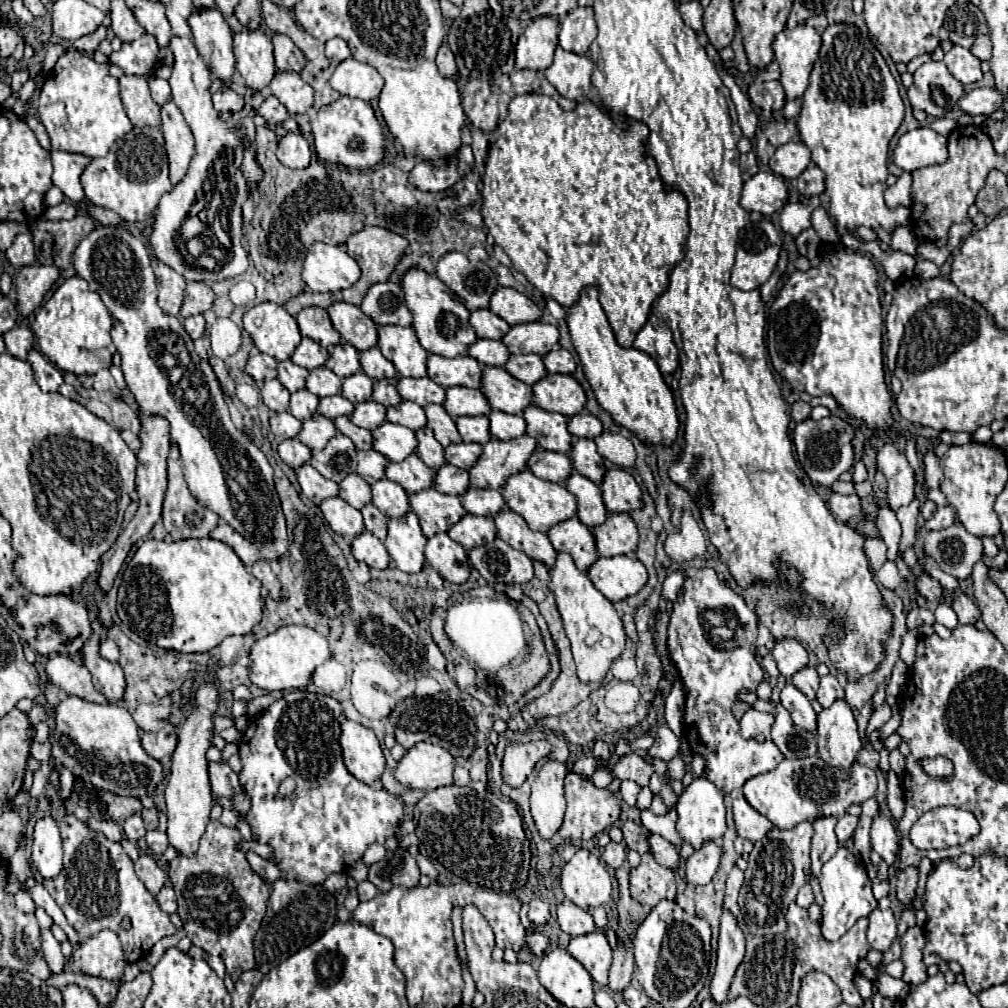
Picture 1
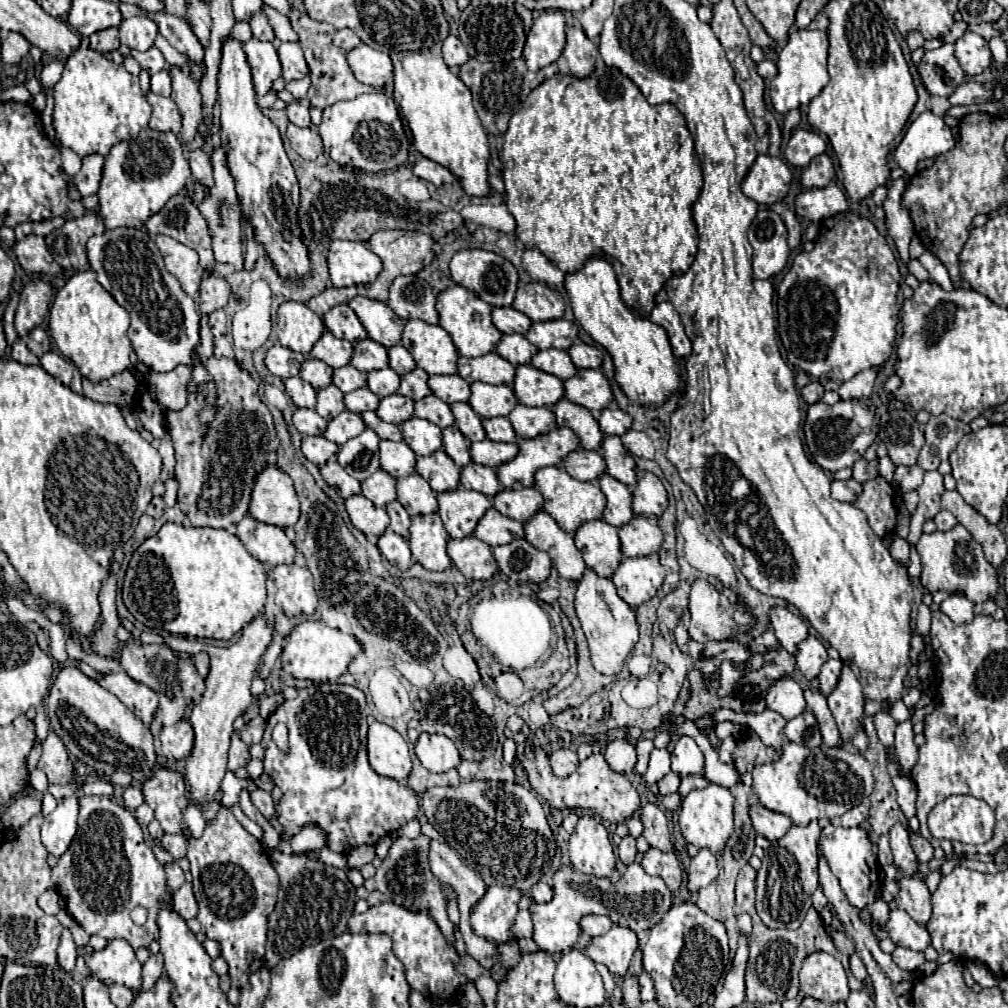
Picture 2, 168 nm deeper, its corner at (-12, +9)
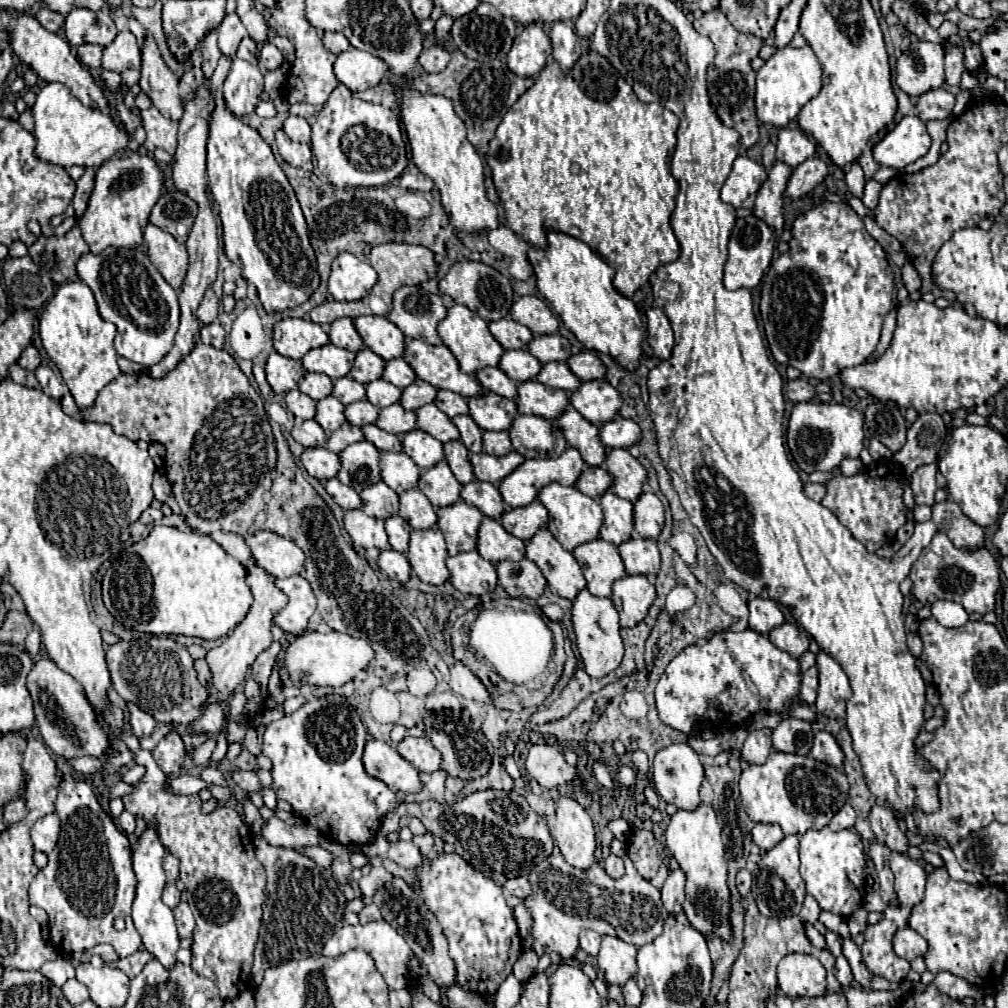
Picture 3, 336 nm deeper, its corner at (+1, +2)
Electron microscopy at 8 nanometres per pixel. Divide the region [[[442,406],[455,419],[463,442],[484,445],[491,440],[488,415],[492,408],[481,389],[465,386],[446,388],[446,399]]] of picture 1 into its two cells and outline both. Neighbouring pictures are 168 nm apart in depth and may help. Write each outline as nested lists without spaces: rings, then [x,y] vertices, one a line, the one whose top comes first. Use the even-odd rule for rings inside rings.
[[[465,386],[446,388],[446,399],[442,406],[454,419],[462,416],[488,416],[492,410],[481,389]]]
[[[462,416],[455,418],[459,435],[465,443],[475,442],[484,445],[491,440],[488,416]]]

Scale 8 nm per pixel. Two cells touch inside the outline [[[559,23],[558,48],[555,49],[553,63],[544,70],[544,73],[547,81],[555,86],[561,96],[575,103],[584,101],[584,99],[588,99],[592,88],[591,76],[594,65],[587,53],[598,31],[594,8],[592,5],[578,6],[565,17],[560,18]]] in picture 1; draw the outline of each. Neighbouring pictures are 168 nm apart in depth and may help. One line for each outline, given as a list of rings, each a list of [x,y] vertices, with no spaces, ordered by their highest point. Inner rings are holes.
[[[578,6],[560,18],[558,46],[575,54],[587,54],[597,36],[593,6]]]
[[[558,46],[553,63],[544,73],[561,96],[576,103],[589,97],[593,67],[588,54],[575,54]]]

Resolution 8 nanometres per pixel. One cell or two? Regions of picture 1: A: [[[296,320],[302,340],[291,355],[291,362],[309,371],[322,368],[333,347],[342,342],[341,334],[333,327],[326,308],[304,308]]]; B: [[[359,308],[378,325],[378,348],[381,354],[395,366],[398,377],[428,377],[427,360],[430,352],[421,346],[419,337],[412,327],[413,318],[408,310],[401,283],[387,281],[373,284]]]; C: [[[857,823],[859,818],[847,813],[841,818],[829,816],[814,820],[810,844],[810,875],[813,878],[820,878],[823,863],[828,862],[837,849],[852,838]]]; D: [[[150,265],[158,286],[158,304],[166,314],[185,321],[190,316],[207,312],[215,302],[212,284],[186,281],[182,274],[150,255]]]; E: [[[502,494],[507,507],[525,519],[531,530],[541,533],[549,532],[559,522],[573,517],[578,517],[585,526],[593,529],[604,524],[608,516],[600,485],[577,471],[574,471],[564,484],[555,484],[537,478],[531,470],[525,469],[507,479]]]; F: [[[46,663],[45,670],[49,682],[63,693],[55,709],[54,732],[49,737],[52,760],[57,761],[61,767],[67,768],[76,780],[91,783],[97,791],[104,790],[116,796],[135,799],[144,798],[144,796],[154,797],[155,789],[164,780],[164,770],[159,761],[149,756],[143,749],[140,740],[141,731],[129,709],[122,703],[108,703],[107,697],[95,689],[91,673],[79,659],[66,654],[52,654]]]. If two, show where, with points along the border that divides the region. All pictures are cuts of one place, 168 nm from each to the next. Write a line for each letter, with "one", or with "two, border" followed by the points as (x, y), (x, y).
A: two, border (302, 337), (310, 337), (330, 350)
B: two, border (378, 325), (397, 324), (411, 327)
C: two, border (838, 818), (833, 828), (837, 842), (840, 845)
D: two, border (187, 282), (184, 287), (183, 300), (178, 315)
E: two, border (564, 484), (564, 487), (575, 498), (577, 516)
F: two, border (63, 695), (71, 694), (83, 697), (88, 701), (107, 703)

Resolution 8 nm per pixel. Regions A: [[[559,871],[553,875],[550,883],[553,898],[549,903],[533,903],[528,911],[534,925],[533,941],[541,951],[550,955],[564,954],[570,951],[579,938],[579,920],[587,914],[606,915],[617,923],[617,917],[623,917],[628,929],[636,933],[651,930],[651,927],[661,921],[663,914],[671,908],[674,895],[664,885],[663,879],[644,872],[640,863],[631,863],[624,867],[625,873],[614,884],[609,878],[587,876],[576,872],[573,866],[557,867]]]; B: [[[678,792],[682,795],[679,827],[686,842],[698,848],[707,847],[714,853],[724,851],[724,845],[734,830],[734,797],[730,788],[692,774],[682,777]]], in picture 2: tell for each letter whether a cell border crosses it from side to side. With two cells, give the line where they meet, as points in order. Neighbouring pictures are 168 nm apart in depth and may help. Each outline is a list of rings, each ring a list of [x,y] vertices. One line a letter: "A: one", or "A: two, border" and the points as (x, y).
A: one
B: two, border (711, 783), (702, 788), (691, 790), (682, 798)

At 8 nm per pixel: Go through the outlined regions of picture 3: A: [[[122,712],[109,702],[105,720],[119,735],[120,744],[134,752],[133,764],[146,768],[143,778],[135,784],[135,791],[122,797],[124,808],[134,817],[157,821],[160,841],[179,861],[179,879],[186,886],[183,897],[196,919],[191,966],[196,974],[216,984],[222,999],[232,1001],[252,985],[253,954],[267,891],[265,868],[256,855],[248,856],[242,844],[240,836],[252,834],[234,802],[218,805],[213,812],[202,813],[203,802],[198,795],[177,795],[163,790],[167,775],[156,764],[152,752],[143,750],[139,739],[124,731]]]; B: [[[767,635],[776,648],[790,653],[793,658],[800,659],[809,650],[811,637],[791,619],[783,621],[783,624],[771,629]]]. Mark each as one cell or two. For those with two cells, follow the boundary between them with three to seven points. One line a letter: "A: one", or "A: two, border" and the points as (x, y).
A: one
B: one

